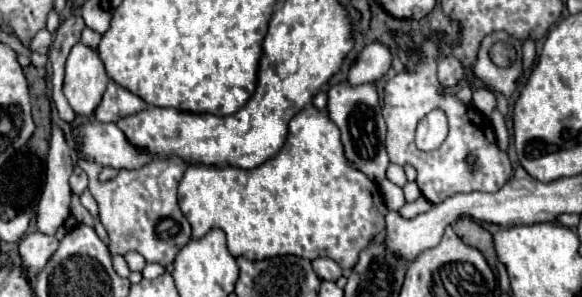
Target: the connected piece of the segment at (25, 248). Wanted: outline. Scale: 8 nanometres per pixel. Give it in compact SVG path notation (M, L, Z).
M30 232L20 240L20 256L22 256L22 264L28 268L30 278L34 280L38 270L42 270L42 266L46 266L46 262L50 260L50 256L56 252L58 248L58 240L56 236L48 236L42 232Z

